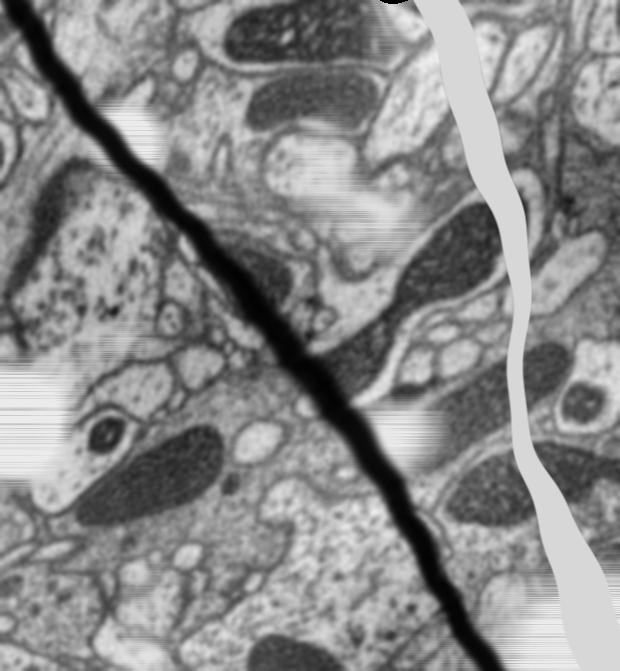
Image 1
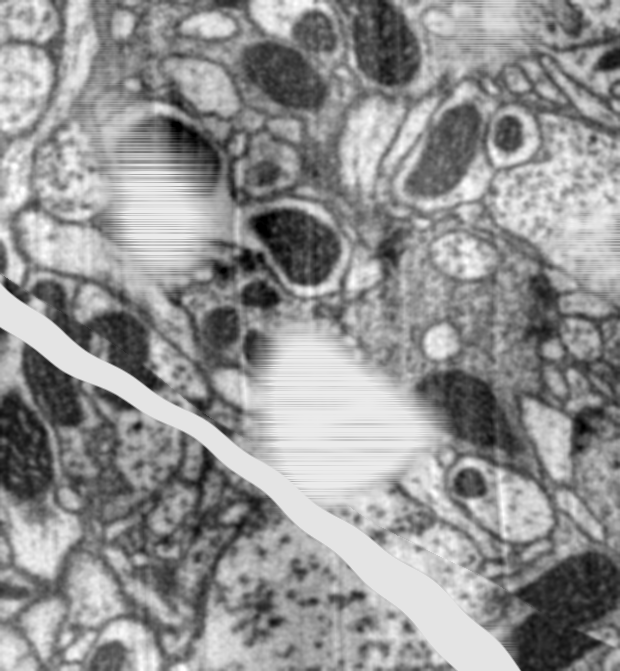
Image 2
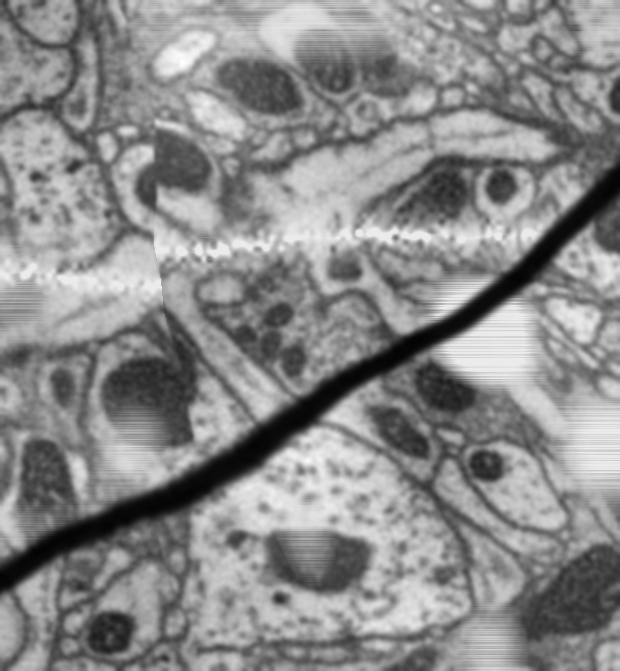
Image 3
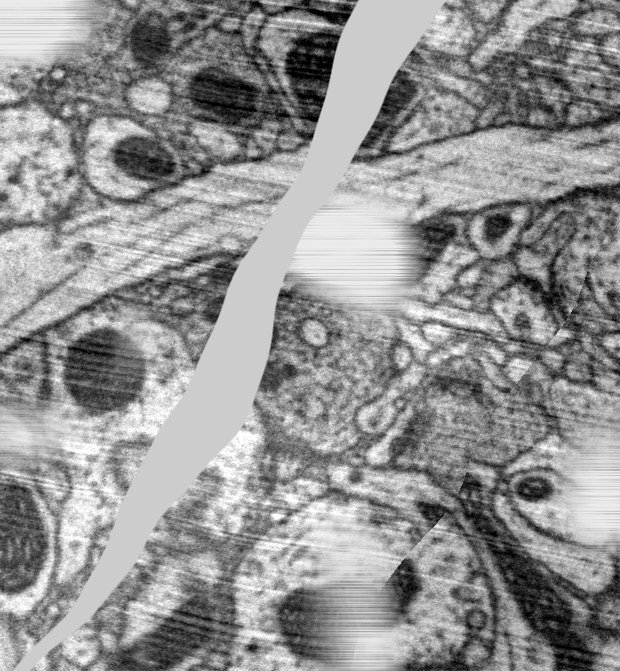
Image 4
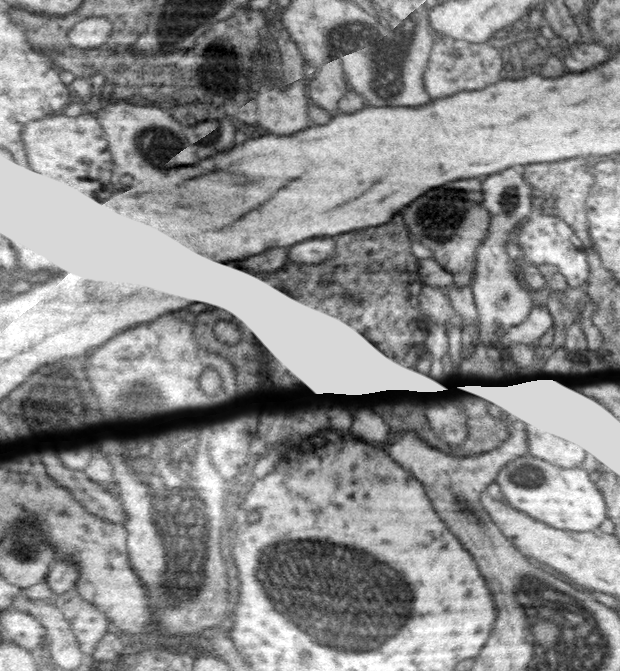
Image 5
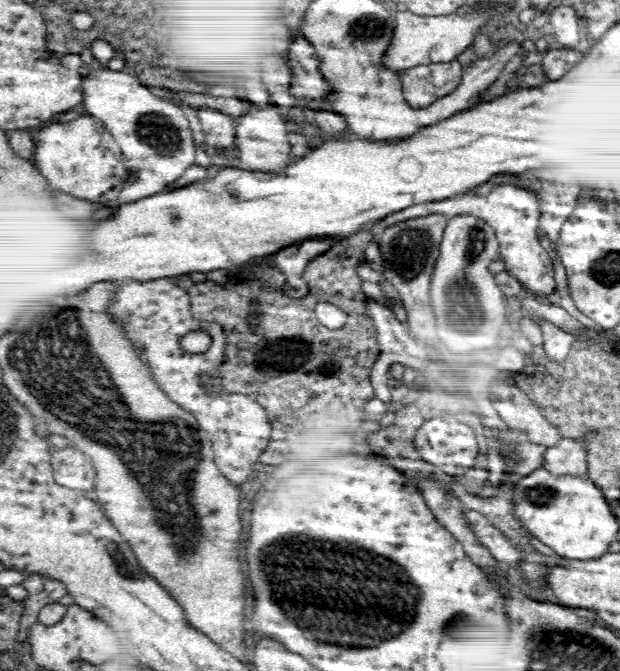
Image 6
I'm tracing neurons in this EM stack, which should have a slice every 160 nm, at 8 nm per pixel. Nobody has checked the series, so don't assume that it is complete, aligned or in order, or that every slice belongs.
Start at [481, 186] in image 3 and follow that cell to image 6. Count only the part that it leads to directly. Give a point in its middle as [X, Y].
[469, 308]

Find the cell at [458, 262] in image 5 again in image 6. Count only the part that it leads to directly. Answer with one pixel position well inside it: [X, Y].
[410, 250]

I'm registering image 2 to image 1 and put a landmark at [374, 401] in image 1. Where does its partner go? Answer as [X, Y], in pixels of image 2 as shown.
[313, 201]

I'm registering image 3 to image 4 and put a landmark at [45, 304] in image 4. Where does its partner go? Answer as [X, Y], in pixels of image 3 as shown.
[94, 326]

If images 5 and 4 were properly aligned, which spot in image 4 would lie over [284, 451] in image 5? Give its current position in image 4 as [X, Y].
[302, 503]

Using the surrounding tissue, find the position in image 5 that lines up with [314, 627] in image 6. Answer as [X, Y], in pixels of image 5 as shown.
[318, 629]

